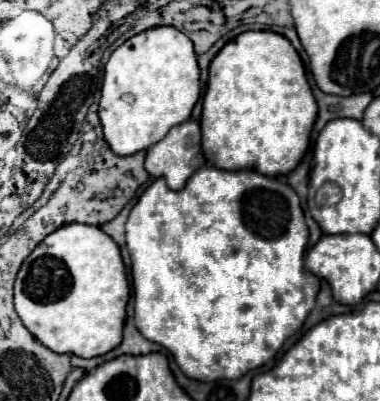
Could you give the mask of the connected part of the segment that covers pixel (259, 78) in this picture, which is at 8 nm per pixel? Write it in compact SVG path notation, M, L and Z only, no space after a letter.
M271 30L243 32L227 42L211 60L201 114L203 154L211 166L221 170L257 170L265 176L289 174L301 162L309 146L315 118L317 102L307 84L303 62L285 36Z

